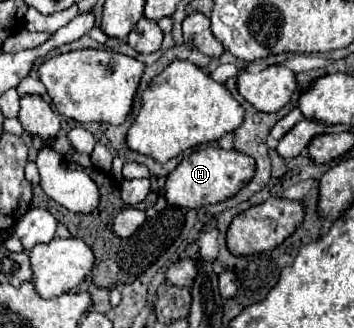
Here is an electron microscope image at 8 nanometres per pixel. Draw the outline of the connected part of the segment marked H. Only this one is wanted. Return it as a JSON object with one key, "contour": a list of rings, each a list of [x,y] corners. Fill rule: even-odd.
{"contour":[[[206,147],[190,153],[184,157],[178,167],[168,175],[164,185],[164,195],[170,205],[186,207],[186,209],[200,209],[206,205],[214,205],[226,201],[246,185],[254,177],[254,159],[246,157],[238,151],[224,151],[220,147]]]}

